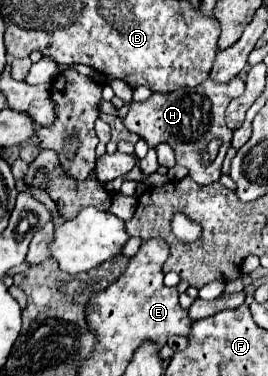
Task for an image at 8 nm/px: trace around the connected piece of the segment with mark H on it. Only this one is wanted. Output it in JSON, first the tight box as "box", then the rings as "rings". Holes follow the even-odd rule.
{"box":[123,73,247,185],"rings":[[[242,73],[242,79],[237,75],[237,77],[233,77],[233,79],[227,81],[227,83],[219,83],[219,81],[211,79],[211,77],[207,77],[207,79],[205,79],[201,85],[197,85],[197,87],[181,87],[181,89],[175,89],[175,91],[169,91],[169,93],[159,93],[159,91],[155,91],[155,93],[151,93],[151,97],[149,97],[147,101],[143,101],[143,103],[131,103],[129,113],[127,113],[127,117],[123,119],[123,125],[125,125],[129,131],[133,131],[133,133],[137,133],[139,137],[143,137],[149,147],[157,147],[159,143],[169,143],[169,145],[173,147],[175,155],[177,155],[177,163],[189,169],[191,179],[195,179],[195,183],[199,183],[199,185],[209,185],[209,183],[213,183],[213,181],[219,179],[219,175],[221,175],[221,163],[223,163],[223,159],[225,159],[227,149],[231,147],[231,135],[233,135],[233,131],[231,131],[231,129],[227,127],[227,123],[225,123],[225,109],[227,109],[227,105],[229,105],[229,101],[231,101],[233,97],[239,97],[239,95],[245,91],[245,83],[243,83],[243,80],[246,79],[246,76],[247,73]],[[213,139],[221,139],[223,143],[221,143],[221,147],[219,147],[217,157],[215,157],[211,163],[205,165],[205,163],[203,163],[203,153],[205,153],[205,147],[207,147]]]}

